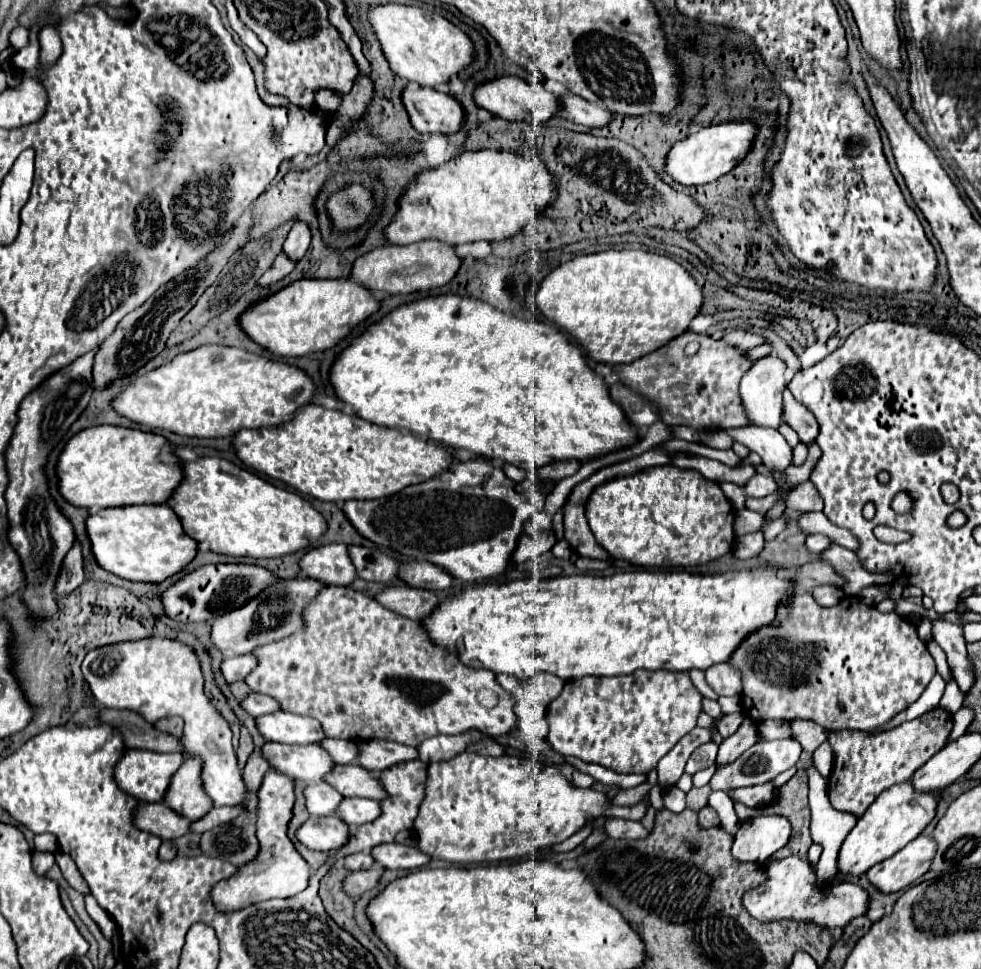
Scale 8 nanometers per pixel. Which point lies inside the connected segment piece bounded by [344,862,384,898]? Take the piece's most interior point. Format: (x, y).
(357, 883)

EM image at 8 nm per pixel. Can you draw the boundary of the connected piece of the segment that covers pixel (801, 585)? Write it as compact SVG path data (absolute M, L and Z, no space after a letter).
M824 560L802 566L794 576L794 582L796 582L796 592L812 592L816 586L822 586L822 584L830 584L842 590L846 584L846 580L840 574L836 574L832 564Z

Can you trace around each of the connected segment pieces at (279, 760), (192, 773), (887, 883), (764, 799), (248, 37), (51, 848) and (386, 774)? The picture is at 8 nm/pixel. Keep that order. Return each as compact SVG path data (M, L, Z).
M266 742L262 746L264 758L282 774L304 780L322 782L324 776L336 766L332 756L320 746L290 746L278 742Z
M188 758L184 766L174 774L172 784L166 792L164 802L176 810L178 814L200 820L206 816L214 804L208 800L208 794L204 794L204 786L200 782L200 770L202 770L202 758Z
M920 834L892 858L874 864L868 870L868 878L880 892L900 892L930 870L934 854L936 840Z
M760 784L760 786L750 786L750 788L740 788L740 790L730 790L728 796L734 800L740 800L742 804L750 808L760 808L766 806L774 800L776 786L774 784Z
M226 2L226 10L228 10L228 22L230 22L230 28L240 36L240 40L258 56L258 58L264 58L266 56L266 52L264 52L264 44L256 38L256 34L252 32L252 30L248 30L242 22L240 22L240 18L238 18L238 12L236 12L236 8L234 8L234 4L232 2Z
M50 833L36 835L34 839L34 850L39 852L56 852L58 843L56 838Z
M414 760L412 764L396 764L388 770L384 770L380 776L382 776L382 782L384 782L384 788L388 790L390 798L382 800L380 806L382 806L382 816L376 818L376 822L370 822L370 824L364 824L360 826L348 840L348 846L340 848L334 858L344 858L346 854L352 854L352 852L370 852L374 846L378 844L384 844L384 842L392 842L394 836L402 830L410 830L414 820L416 820L416 814L420 810L420 802L424 800L424 780L428 778L426 774L426 764L420 762L420 760Z

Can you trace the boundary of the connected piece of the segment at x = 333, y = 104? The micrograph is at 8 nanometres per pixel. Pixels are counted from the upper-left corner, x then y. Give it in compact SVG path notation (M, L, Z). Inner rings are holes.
M318 90L316 92L316 106L326 112L334 112L342 102L340 94L332 94L330 90Z

